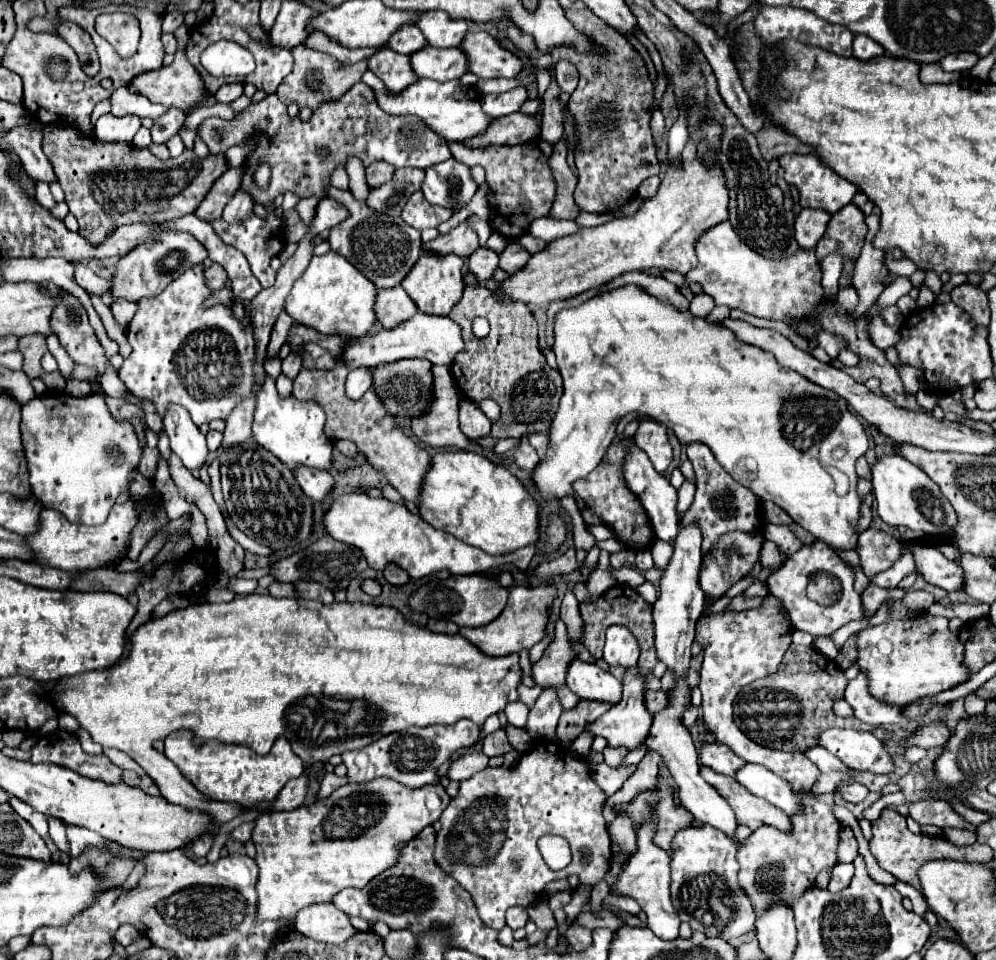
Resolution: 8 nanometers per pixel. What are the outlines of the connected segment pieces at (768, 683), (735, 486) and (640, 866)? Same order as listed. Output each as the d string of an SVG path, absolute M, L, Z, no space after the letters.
M791 645L779 665L779 671L765 677L765 679L757 679L751 683L749 689L741 691L735 705L733 705L733 711L737 715L737 727L749 737L753 739L755 743L759 745L765 745L765 747L771 747L771 749L781 749L781 751L803 751L803 749L809 749L811 745L815 745L815 737L819 737L821 729L829 729L829 727L859 727L859 729L869 729L869 727L863 727L857 719L839 719L835 717L833 709L831 709L831 701L835 697L843 697L843 689L847 685L847 679L845 675L839 671L837 663L823 657L815 647L803 647L803 645Z
M689 443L687 445L687 457L695 469L697 491L695 491L695 499L693 499L691 507L685 511L685 515L679 523L679 529L689 527L693 523L701 529L701 535L703 535L701 551L703 551L703 555L707 555L715 547L715 543L719 541L719 537L723 533L729 533L729 531L743 531L749 535L761 533L765 527L765 519L763 519L763 507L761 507L763 503L759 501L759 497L751 489L737 483L729 473L725 473L725 469L715 461L715 457L707 449L707 445Z
M651 815L647 821L643 821L637 827L637 851L631 855L629 863L623 867L615 883L611 885L611 895L623 895L623 897L633 897L641 909L647 915L647 927L657 935L665 939L675 939L679 935L679 915L675 913L671 905L671 891L669 891L669 853L661 847L655 845L653 837L657 831L657 815Z

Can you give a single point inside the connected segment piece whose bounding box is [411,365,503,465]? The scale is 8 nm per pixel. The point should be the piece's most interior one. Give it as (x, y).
(439, 428)

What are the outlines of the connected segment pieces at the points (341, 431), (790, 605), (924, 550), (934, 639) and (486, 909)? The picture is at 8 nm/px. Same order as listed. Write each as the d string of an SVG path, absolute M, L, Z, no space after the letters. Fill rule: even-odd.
M337 365L331 371L319 371L319 369L307 369L301 367L299 375L293 381L293 393L299 399L313 399L319 401L319 405L327 413L325 421L325 433L329 439L349 439L353 441L359 451L365 455L369 463L373 463L375 469L381 469L389 483L403 495L405 501L419 503L423 479L431 467L429 453L419 447L413 439L409 439L397 425L393 417L387 417L383 405L379 405L379 399L373 391L367 391L359 401L351 401L345 397L345 377L347 367Z
M813 541L813 543L803 545L797 553L789 555L785 559L785 563L773 575L769 575L765 585L767 585L769 593L785 605L795 629L811 633L811 635L831 635L835 629L843 627L845 623L849 623L853 619L863 619L863 605L859 599L859 593L853 589L853 581L855 581L855 569L849 563L845 563L831 547L823 545L823 541ZM821 571L829 573L831 577L835 577L839 581L839 589L835 589L835 593L831 593L831 595L835 595L835 599L831 599L831 603L827 603L827 605L815 603L807 597L809 581Z
M909 543L907 549L911 549L915 557L915 567L917 573L923 575L923 579L931 585L937 585L945 591L959 591L963 585L963 571L943 557L939 549L931 543Z
M917 613L913 617L905 617L901 621L887 621L875 627L865 627L855 637L857 647L857 659L853 661L859 671L867 677L867 687L873 699L887 703L887 705L909 705L911 701L935 695L939 691L951 689L959 683L965 683L967 671L961 667L963 663L963 643L957 639L957 633L949 629L949 619L945 617L933 617L929 613Z
M543 741L529 753L521 755L521 761L515 769L507 771L503 767L487 767L475 773L471 779L461 781L459 795L451 799L441 815L441 831L435 839L433 859L447 875L453 875L453 879L471 893L481 921L493 929L503 929L505 913L509 907L529 907L543 893L545 885L555 879L579 875L583 885L595 885L605 879L613 859L611 839L601 815L605 799L607 797L601 787L591 779L591 769L585 759L577 757L571 749ZM541 835L561 835L569 841L573 861L565 869L551 871L547 867L537 847L537 839ZM583 849L589 849L593 853L593 859L589 863L581 863Z

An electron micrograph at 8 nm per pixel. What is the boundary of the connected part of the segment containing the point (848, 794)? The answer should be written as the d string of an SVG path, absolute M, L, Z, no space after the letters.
M851 783L851 785L839 787L839 795L849 803L861 803L869 795L869 789L861 783Z

